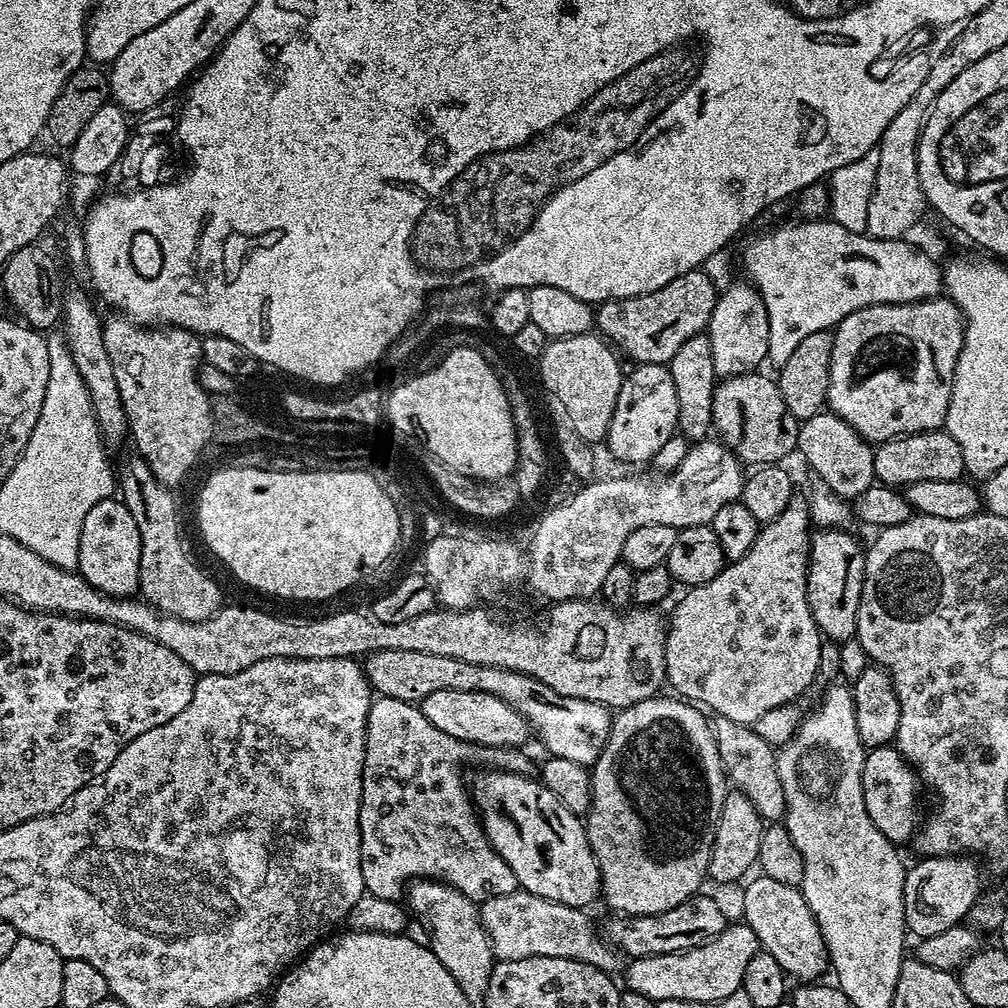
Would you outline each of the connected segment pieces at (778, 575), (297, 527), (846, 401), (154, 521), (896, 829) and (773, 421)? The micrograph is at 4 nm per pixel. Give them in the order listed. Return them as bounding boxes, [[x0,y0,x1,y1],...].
[[666,498,822,726],[194,470,396,600],[827,295,964,446],[118,454,222,620],[862,746,922,846],[712,370,800,466]]

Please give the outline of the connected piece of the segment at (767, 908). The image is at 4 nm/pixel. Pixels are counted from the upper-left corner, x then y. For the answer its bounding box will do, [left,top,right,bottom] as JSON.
[742,874,830,982]

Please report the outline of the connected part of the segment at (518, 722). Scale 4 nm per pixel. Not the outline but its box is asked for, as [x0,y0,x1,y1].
[418,690,530,748]

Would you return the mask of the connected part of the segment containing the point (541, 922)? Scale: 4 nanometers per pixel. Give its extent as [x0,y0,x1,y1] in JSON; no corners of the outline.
[479,890,621,974]

